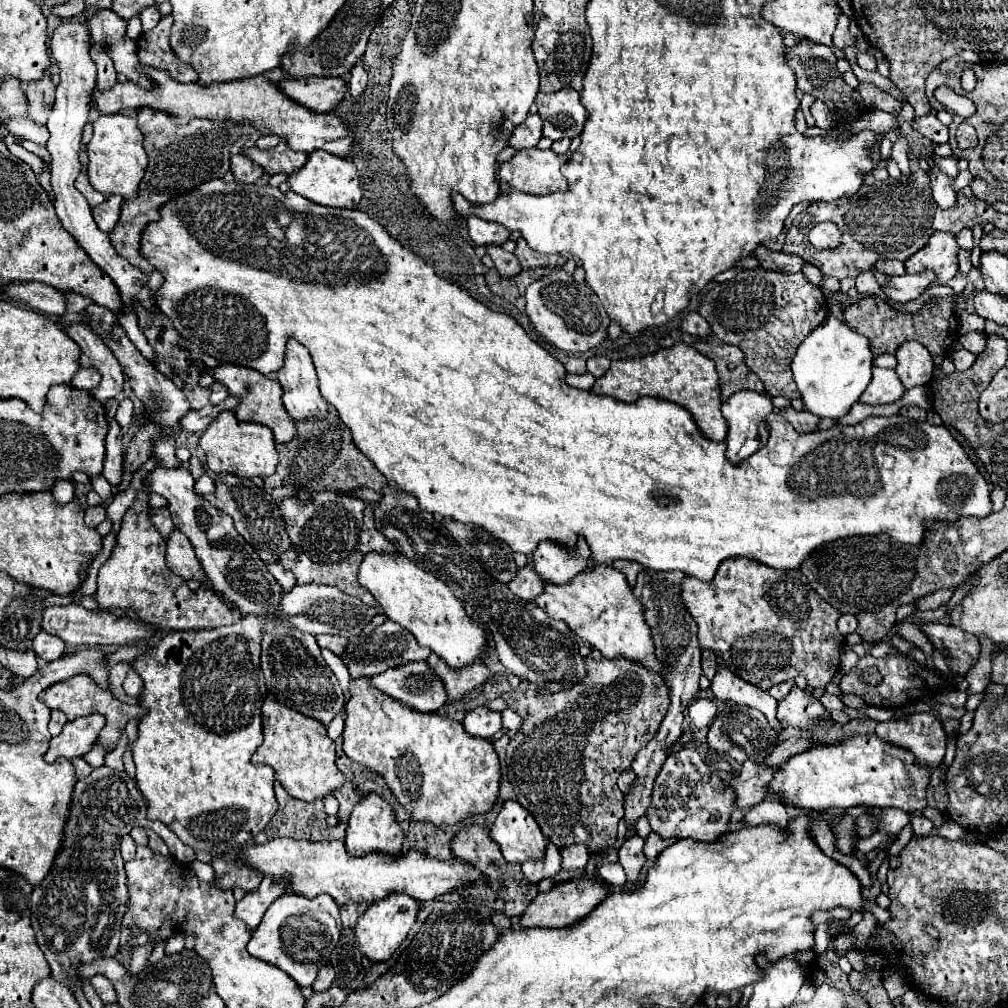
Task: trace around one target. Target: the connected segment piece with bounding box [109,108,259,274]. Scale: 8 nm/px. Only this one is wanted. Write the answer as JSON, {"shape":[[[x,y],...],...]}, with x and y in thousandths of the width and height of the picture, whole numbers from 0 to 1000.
{"shape":[[[140,107],[136,113],[138,129],[144,135],[144,151],[148,155],[148,165],[144,171],[144,177],[138,185],[138,196],[124,198],[120,206],[120,216],[116,220],[116,226],[108,232],[112,246],[116,252],[126,256],[132,264],[140,266],[142,272],[148,272],[152,268],[150,260],[142,256],[140,252],[140,230],[146,226],[148,220],[158,218],[158,204],[172,198],[172,194],[184,192],[191,188],[193,185],[199,185],[205,179],[221,177],[227,171],[227,149],[239,135],[249,135],[257,131],[255,125],[249,121],[233,121],[233,119],[207,119],[207,117],[193,117],[189,121],[176,123],[172,113],[164,109],[152,109],[152,107]]]}

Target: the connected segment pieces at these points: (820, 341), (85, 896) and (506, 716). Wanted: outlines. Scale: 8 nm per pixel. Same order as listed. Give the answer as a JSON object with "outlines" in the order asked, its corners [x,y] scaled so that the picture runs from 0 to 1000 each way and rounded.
{"outlines":[[[[822,312],[820,317],[795,339],[785,359],[785,367],[799,405],[813,415],[830,417],[842,409],[842,405],[856,391],[858,383],[864,379],[866,351],[862,335],[850,331],[836,317]]],[[[102,758],[86,772],[78,774],[64,819],[63,843],[41,879],[33,883],[31,897],[37,937],[51,958],[51,970],[61,976],[82,978],[82,970],[78,968],[80,956],[98,952],[102,944],[116,944],[118,940],[120,913],[128,891],[118,833],[132,823],[132,817],[142,817],[142,821],[156,825],[176,855],[189,857],[193,853],[193,843],[182,837],[166,817],[146,812],[144,794],[134,774],[124,766]]],[[[499,704],[497,706],[497,710],[499,710],[499,722],[503,722],[503,724],[509,724],[509,726],[513,726],[515,724],[515,720],[517,720],[517,712],[509,706],[509,704]]]]}

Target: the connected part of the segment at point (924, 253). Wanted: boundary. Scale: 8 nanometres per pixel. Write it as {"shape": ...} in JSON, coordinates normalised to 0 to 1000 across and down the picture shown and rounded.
{"shape":[[[930,230],[910,252],[898,258],[898,268],[900,270],[924,268],[928,272],[930,282],[939,282],[951,268],[949,248],[951,244],[947,240],[947,232]]]}

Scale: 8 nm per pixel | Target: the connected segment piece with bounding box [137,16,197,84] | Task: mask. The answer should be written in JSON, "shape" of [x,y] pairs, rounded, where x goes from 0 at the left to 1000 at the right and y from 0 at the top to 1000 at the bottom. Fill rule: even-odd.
{"shape":[[[162,16],[160,22],[148,30],[148,34],[140,34],[136,40],[138,50],[138,62],[142,65],[150,65],[156,69],[164,69],[174,77],[176,81],[195,81],[195,71],[174,58],[170,46],[168,46],[168,28],[172,24],[170,16]]]}

